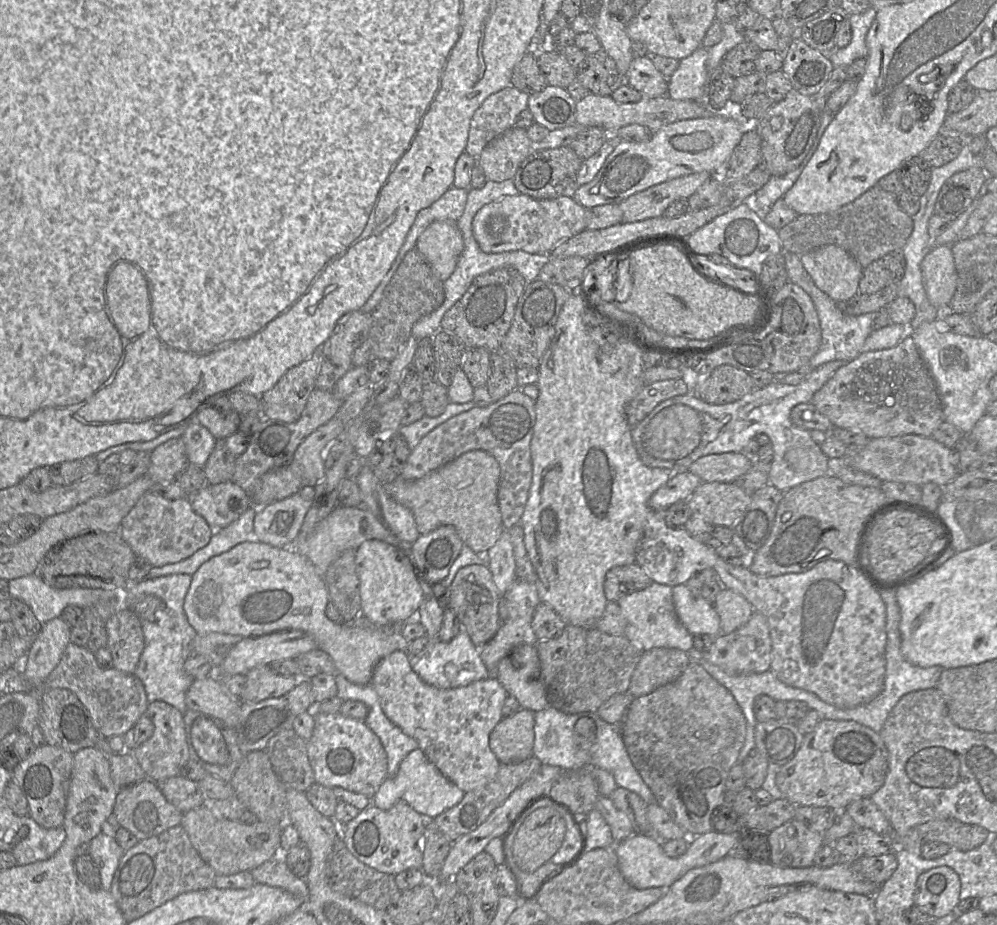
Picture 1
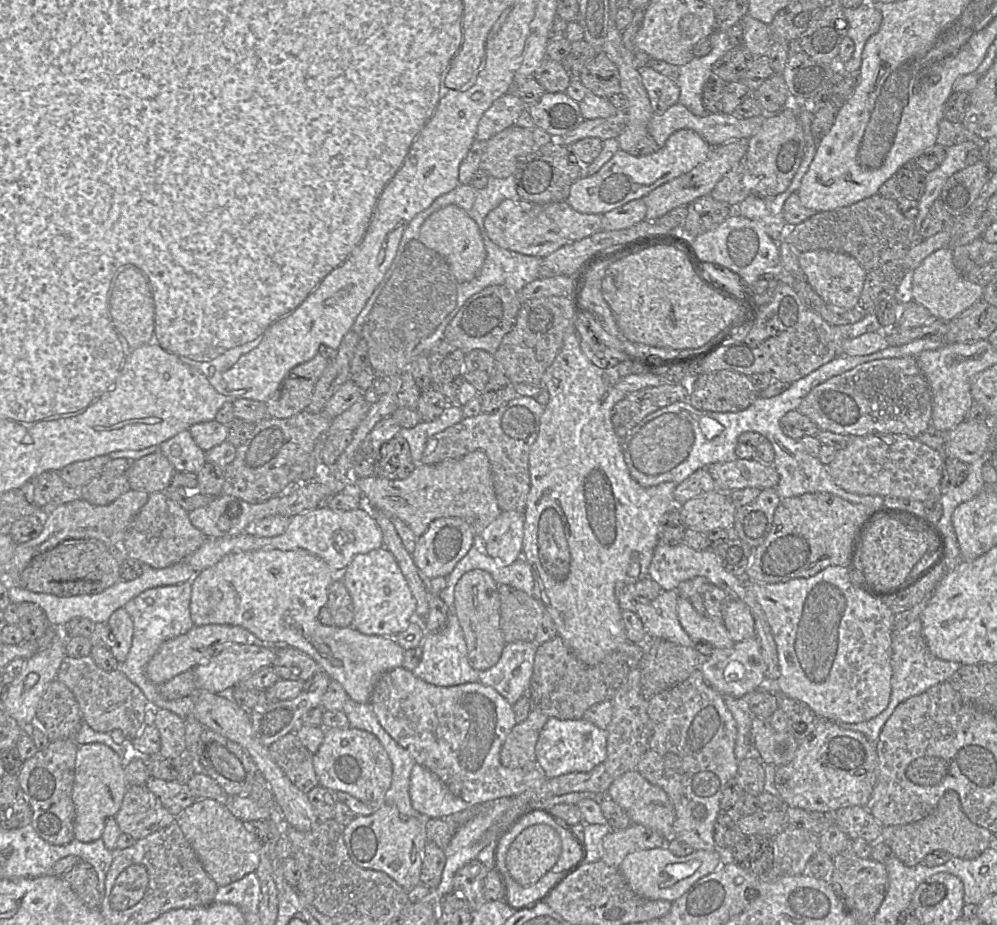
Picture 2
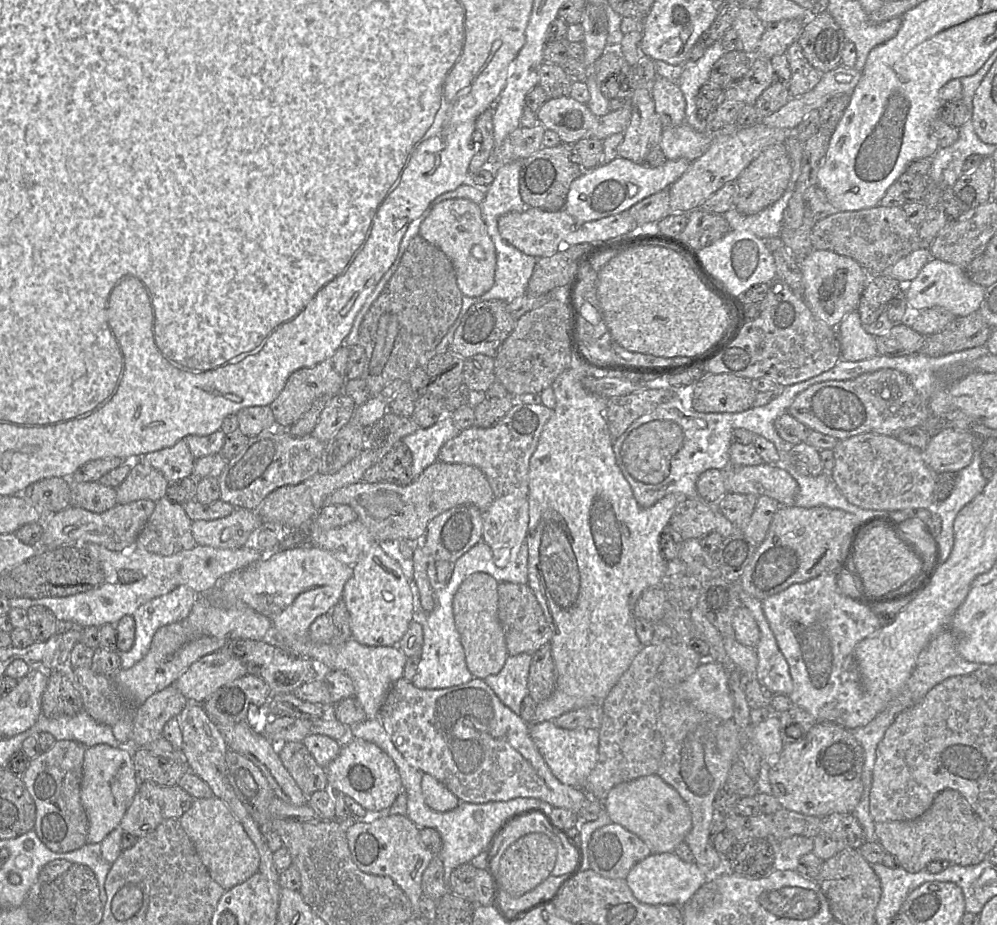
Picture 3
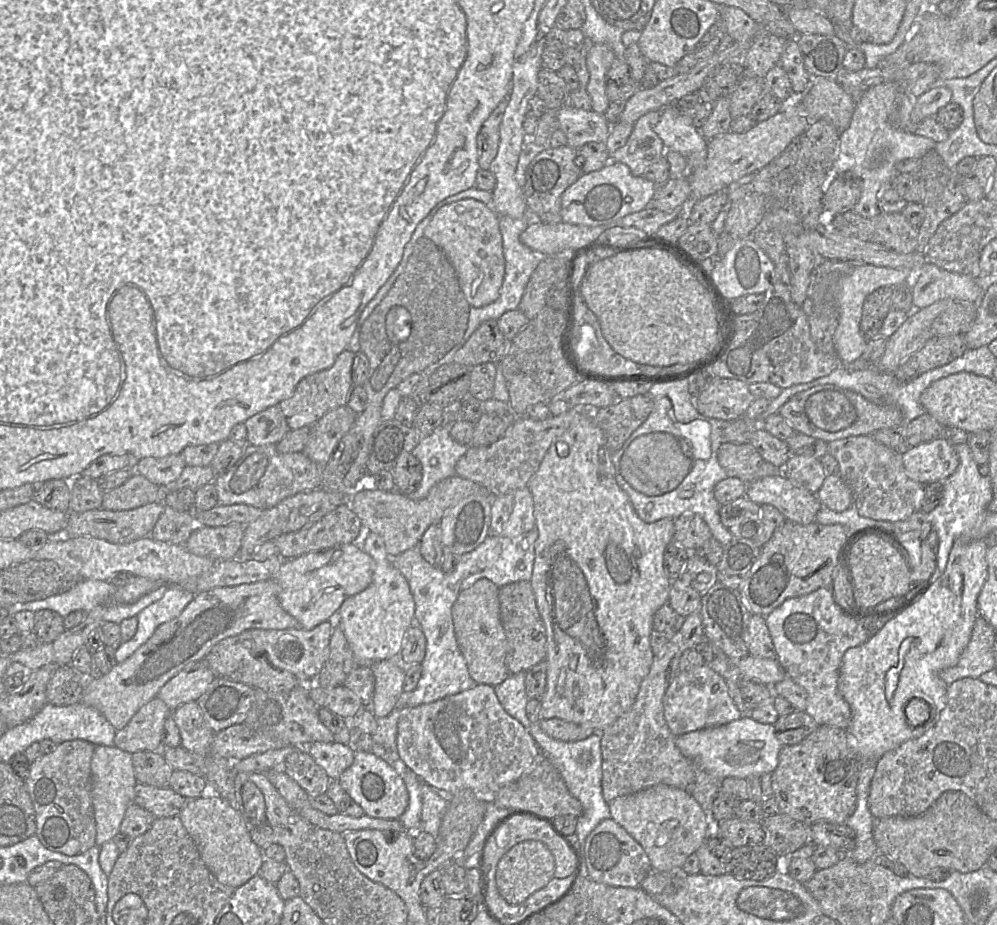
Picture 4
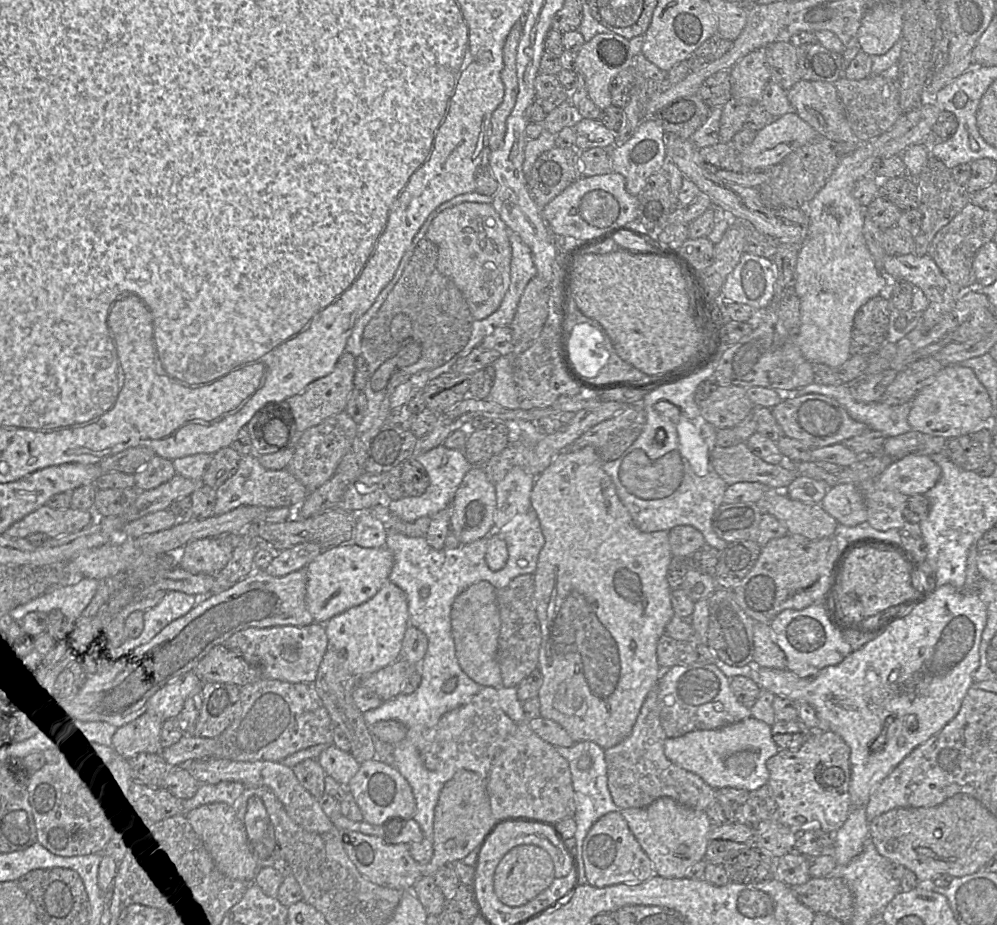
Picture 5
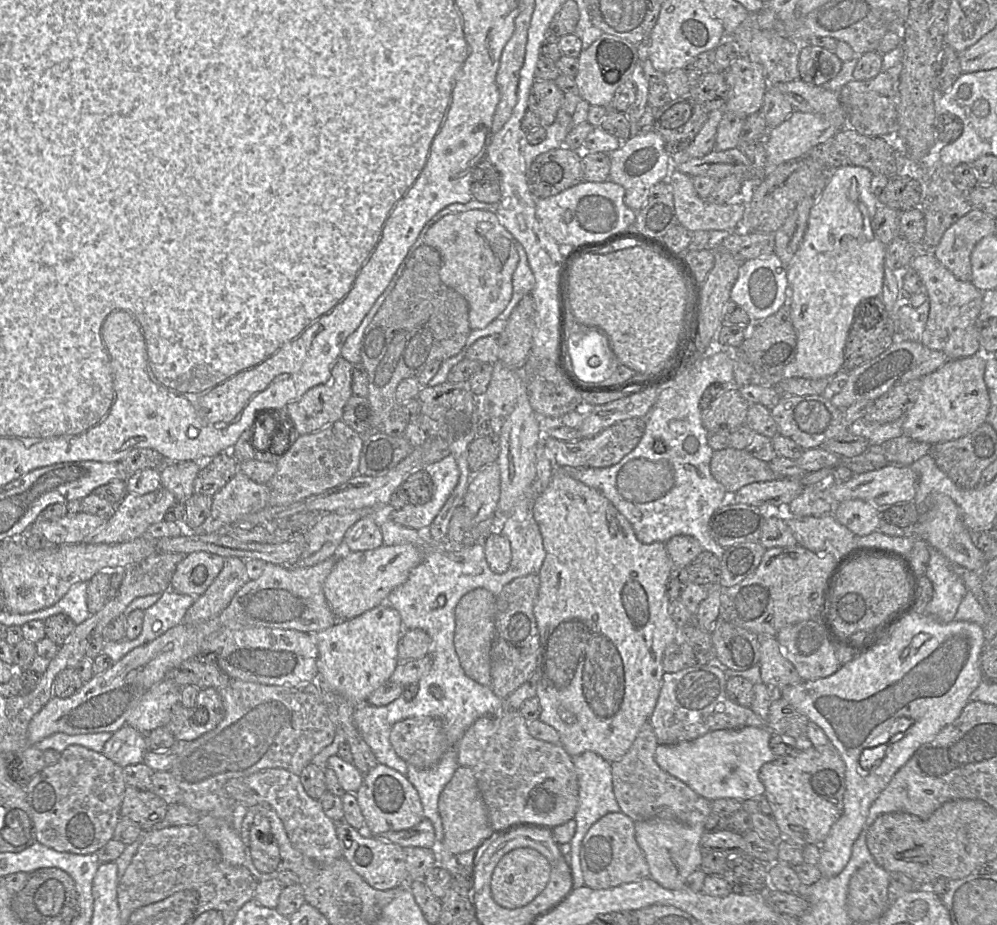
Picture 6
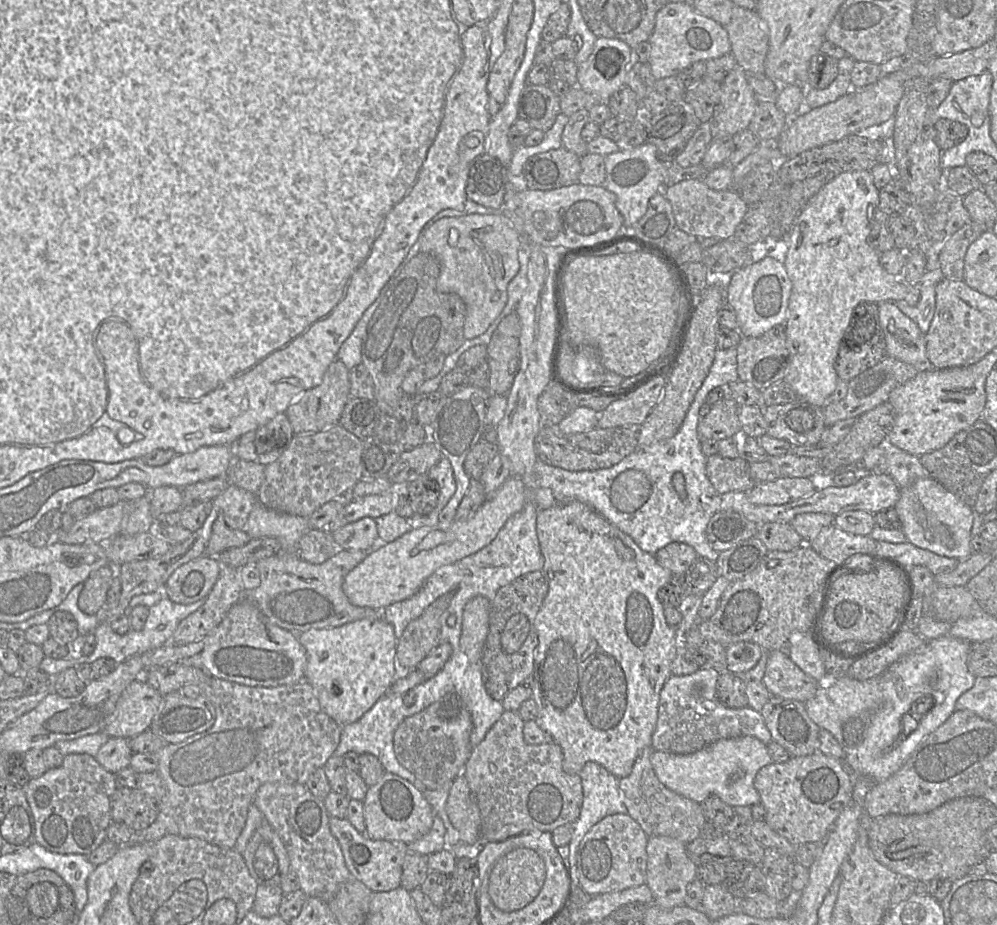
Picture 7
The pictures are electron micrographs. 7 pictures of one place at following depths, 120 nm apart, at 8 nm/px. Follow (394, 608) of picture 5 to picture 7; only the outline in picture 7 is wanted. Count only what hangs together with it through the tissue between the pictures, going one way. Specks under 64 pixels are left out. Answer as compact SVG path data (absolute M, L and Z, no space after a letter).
M381 616L296 634L307 654L304 681L311 684L321 708L338 725L358 721L389 692L397 671L398 640L393 626Z

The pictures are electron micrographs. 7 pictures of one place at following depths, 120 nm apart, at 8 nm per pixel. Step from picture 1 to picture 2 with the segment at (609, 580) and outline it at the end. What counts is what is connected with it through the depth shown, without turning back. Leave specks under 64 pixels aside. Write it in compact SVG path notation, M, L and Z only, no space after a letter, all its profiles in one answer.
M650 576L632 584L618 583L615 587L620 608L635 614L638 606L652 602L662 591L660 585Z

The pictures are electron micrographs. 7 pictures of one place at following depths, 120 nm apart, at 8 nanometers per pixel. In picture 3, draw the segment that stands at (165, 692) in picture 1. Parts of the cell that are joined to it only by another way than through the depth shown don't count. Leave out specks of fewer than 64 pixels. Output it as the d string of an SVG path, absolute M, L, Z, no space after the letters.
M177 586L169 593L141 605L132 615L135 620L135 640L132 648L119 653L121 669L129 669L145 657L156 631L185 619L198 594L188 586Z

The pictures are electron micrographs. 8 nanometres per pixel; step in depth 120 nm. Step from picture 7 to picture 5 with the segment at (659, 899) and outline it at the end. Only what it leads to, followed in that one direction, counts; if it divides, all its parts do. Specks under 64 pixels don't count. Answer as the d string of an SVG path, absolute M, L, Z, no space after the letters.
M661 797L647 807L620 809L620 812L653 863L655 875L685 878L691 866L704 860L709 834L713 829L706 811L682 805L669 797Z

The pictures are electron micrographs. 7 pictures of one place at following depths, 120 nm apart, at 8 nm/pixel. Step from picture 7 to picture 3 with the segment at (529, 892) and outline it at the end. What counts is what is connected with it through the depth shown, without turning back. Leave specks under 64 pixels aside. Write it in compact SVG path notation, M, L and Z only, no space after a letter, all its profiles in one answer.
M541 832L526 834L505 851L500 861L496 883L510 896L520 897L552 875L556 861L557 847L548 835Z

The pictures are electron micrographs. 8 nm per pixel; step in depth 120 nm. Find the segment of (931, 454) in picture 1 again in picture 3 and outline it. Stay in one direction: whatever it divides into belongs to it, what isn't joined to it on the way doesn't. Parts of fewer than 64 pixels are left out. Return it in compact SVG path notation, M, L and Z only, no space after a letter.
M869 432L838 441L833 452L835 464L831 477L851 504L885 511L934 507L937 473L926 465L921 450L902 443L895 436Z

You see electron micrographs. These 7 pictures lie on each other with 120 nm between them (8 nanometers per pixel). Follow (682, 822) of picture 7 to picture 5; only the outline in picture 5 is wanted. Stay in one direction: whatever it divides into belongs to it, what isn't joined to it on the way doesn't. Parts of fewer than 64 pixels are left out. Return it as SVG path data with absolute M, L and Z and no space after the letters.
M658 684L647 694L631 734L619 744L605 750L608 787L620 809L643 808L661 797L669 797L690 808L706 811L716 801L715 790L700 776L671 762L664 753L667 739L661 725Z

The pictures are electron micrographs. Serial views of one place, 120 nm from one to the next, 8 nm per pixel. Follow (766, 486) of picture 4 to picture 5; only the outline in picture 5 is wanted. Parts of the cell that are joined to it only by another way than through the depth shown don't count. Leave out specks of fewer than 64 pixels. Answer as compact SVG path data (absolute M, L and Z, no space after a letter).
M770 489L758 502L758 506L775 516L787 529L789 534L802 536L811 540L819 540L834 536L838 522L829 515L821 504L808 504L791 499L784 491Z

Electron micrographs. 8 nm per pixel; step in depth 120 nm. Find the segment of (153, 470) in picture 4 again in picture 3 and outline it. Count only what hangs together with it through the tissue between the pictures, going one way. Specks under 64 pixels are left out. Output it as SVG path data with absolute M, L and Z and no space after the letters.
M185 439L171 447L149 452L142 458L145 463L161 472L169 483L193 474L195 458Z

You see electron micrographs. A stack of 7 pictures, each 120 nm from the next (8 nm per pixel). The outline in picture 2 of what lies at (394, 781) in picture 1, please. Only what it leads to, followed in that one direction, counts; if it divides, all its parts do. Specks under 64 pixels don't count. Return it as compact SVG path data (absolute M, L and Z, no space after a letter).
M416 763L411 771L410 797L414 809L430 819L462 812L470 806L462 798L455 795L436 774L419 763Z

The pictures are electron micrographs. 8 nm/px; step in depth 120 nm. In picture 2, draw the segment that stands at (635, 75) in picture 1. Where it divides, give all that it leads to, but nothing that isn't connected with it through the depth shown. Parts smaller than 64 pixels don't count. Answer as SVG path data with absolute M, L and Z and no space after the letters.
M650 66L638 70L648 94L653 114L661 115L678 102L680 90L676 81L658 73Z

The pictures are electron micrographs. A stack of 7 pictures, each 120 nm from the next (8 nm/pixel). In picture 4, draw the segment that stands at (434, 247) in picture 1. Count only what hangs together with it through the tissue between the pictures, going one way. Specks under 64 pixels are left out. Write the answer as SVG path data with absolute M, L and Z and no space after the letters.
M462 199L438 208L424 230L424 236L445 254L457 274L460 287L471 307L495 301L503 283L505 258L499 216L491 205L475 199Z

